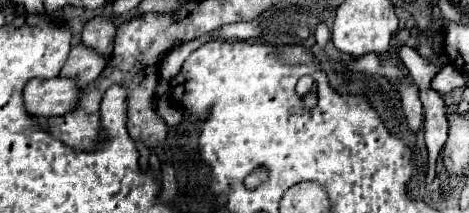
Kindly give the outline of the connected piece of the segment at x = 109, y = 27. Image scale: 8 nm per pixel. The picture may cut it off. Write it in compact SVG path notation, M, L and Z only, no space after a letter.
M97 16L85 24L81 44L91 50L97 50L97 54L101 54L103 58L109 58L113 50L115 34L116 27L113 21L110 18Z

